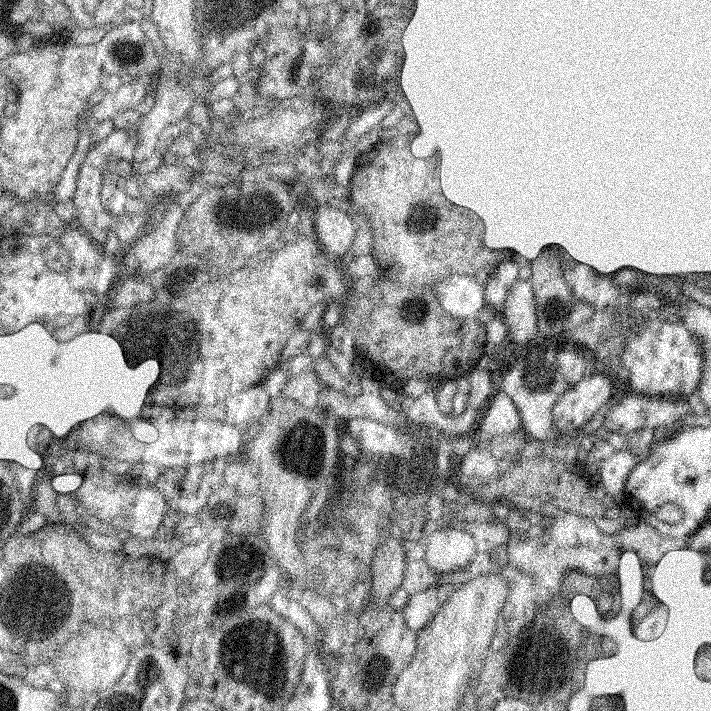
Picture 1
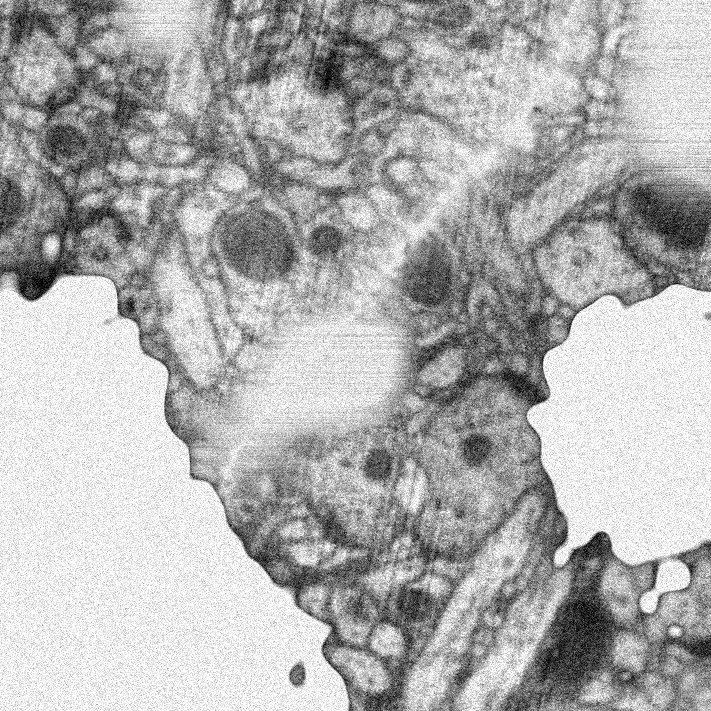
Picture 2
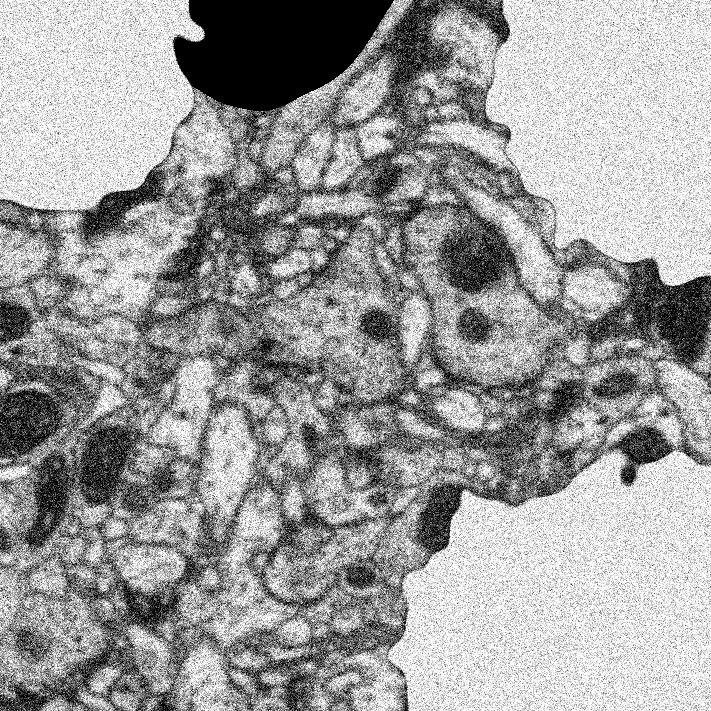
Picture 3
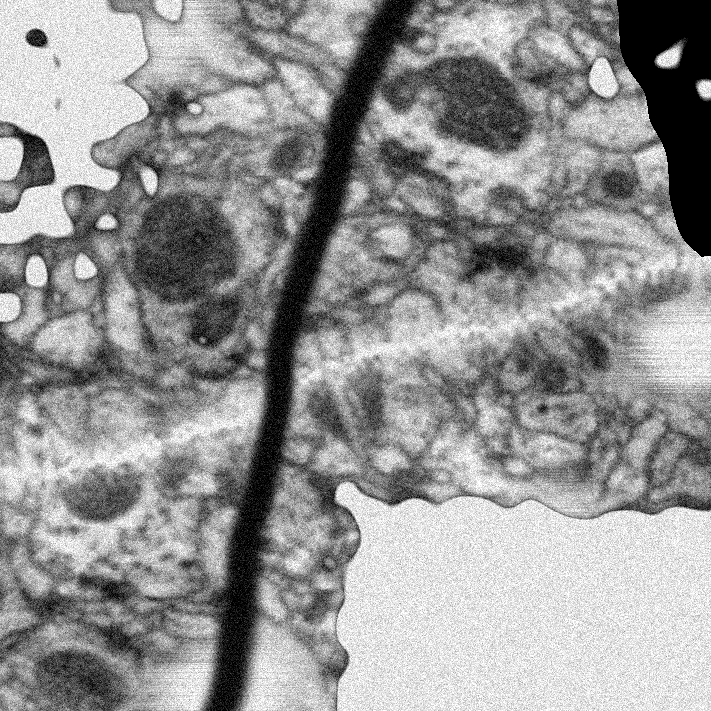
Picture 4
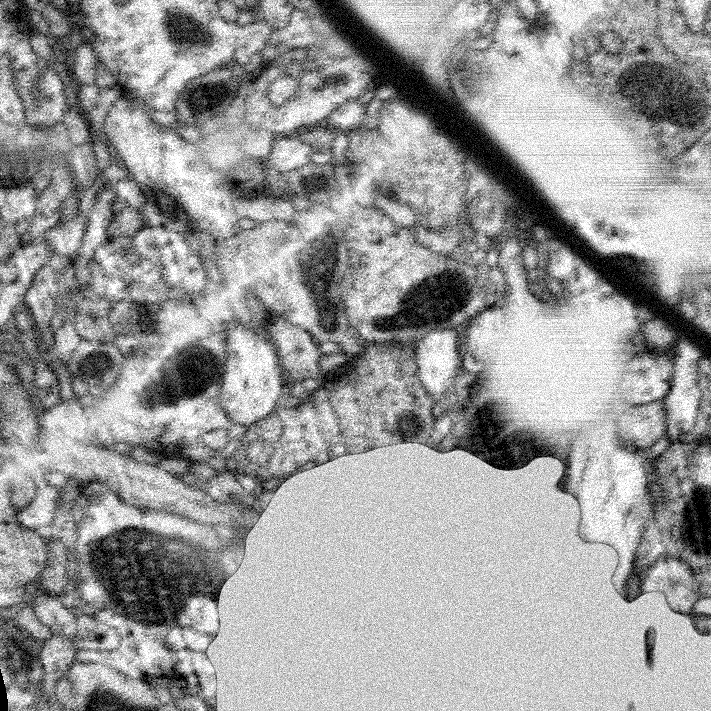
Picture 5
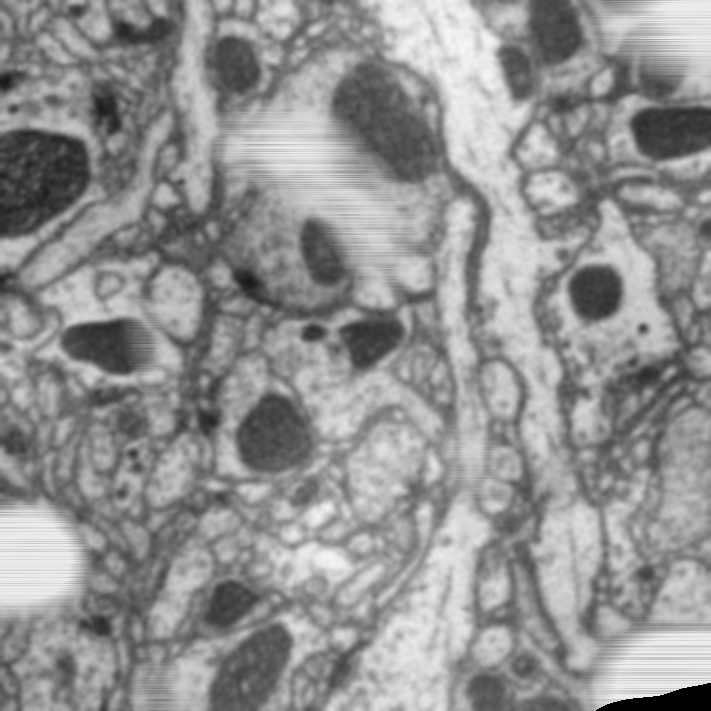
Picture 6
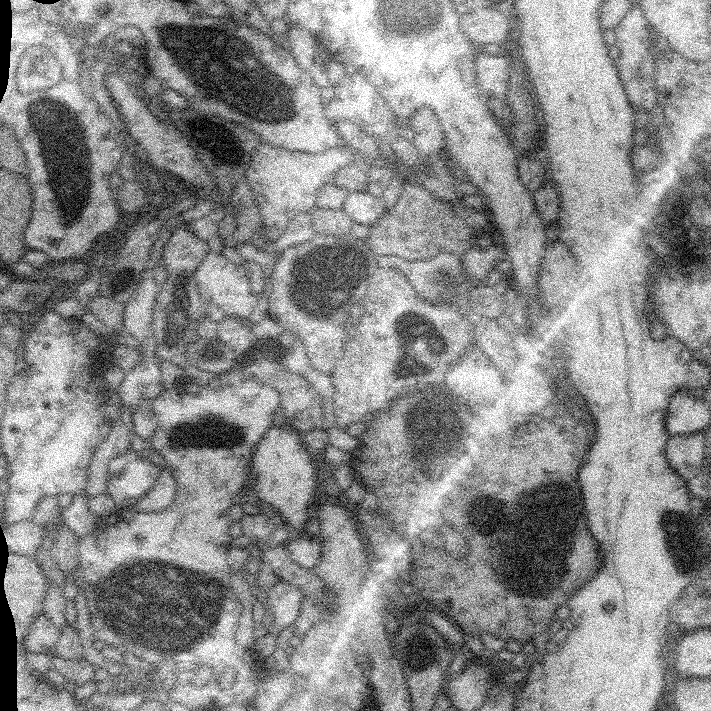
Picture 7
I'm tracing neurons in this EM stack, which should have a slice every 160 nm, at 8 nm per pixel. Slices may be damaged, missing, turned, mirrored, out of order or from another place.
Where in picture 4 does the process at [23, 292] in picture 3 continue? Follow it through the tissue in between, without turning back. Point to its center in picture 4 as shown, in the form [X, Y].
[612, 184]

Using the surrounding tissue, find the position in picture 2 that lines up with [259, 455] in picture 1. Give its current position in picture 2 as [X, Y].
[190, 377]

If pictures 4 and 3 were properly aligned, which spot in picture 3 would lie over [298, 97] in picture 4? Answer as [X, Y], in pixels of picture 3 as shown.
[332, 127]

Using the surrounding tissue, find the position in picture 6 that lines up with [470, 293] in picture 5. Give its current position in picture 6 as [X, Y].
[411, 323]

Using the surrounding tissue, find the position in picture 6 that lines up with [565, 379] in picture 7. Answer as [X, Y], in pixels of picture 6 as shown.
[454, 268]

